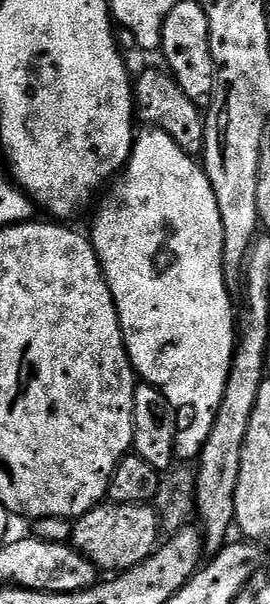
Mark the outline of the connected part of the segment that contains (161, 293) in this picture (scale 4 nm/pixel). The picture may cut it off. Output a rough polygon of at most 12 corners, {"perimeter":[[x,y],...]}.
{"perimeter":[[143,128],[89,237],[198,459],[237,345],[209,176]]}

